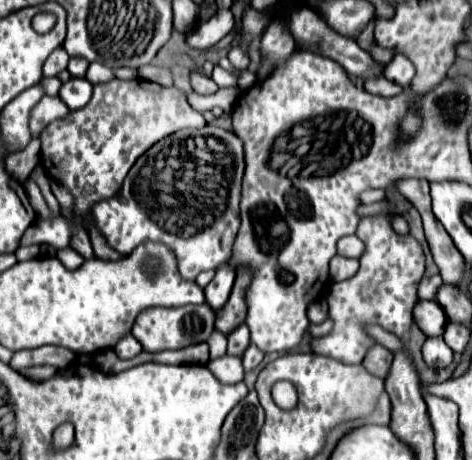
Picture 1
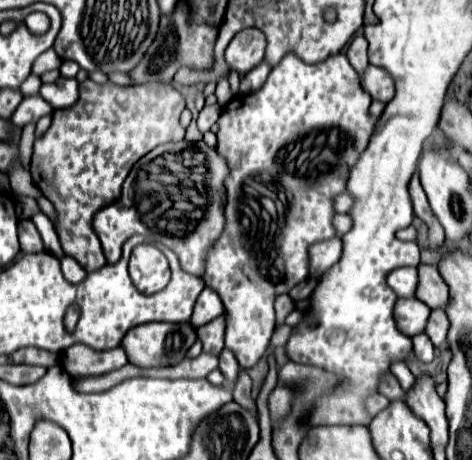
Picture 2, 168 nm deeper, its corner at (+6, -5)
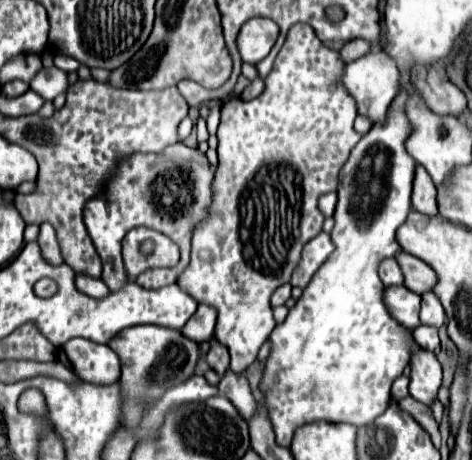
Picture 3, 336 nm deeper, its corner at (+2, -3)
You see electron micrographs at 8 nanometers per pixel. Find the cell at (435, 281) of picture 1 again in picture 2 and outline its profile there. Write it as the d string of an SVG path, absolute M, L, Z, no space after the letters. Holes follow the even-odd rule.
M400 267L388 275L388 285L398 297L414 297L418 287L418 273L414 267Z

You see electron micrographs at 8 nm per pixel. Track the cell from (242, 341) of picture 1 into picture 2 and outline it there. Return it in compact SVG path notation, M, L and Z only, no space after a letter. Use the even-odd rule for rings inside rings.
M222 349L222 353L220 353L220 371L224 373L228 385L232 385L232 381L236 381L236 373L240 371L240 365L230 349Z

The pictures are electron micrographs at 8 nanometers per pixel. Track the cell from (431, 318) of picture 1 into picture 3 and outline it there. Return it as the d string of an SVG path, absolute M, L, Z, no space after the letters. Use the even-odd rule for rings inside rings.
M404 285L386 287L384 289L384 305L388 313L408 329L416 329L420 325L418 311L420 311L420 295L408 291Z

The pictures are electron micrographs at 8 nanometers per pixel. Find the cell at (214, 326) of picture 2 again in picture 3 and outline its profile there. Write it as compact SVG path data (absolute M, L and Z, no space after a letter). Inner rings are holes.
M212 339L210 343L212 343L212 347L210 347L208 355L206 355L206 363L210 365L210 369L214 369L222 377L230 367L230 355L228 355L226 347L222 347L218 341Z

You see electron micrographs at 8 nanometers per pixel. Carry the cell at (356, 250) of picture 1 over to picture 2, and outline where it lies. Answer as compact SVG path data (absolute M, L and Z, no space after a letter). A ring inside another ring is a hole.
M332 237L328 241L316 243L310 249L310 277L320 277L326 273L334 263L340 261L342 253L342 239Z

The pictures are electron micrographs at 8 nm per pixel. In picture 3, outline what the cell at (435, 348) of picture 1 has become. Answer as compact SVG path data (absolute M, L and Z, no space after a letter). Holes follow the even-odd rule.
M418 325L414 331L414 341L428 349L428 351L436 351L440 347L440 339L438 339L438 329L436 327L430 327L430 325Z

